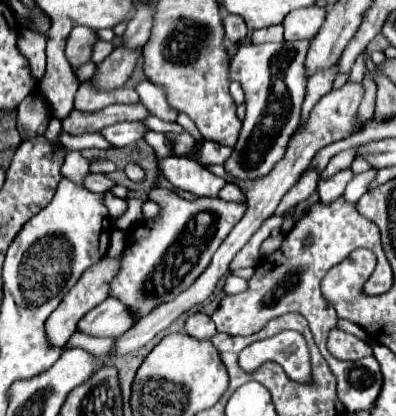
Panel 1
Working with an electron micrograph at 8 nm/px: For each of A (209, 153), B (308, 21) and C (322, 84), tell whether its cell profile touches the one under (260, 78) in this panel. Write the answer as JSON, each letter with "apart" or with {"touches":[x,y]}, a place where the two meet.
{"A":{"touches":[228,155]},"B":{"touches":[297,40]},"C":{"touches":[303,101]}}

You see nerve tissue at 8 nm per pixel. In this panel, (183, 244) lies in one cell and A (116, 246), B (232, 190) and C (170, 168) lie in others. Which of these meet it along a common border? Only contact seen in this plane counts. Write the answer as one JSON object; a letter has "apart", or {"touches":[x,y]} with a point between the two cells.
{"A":{"touches":[124,243]},"B":{"touches":[231,201]},"C":{"touches":[209,197]}}

